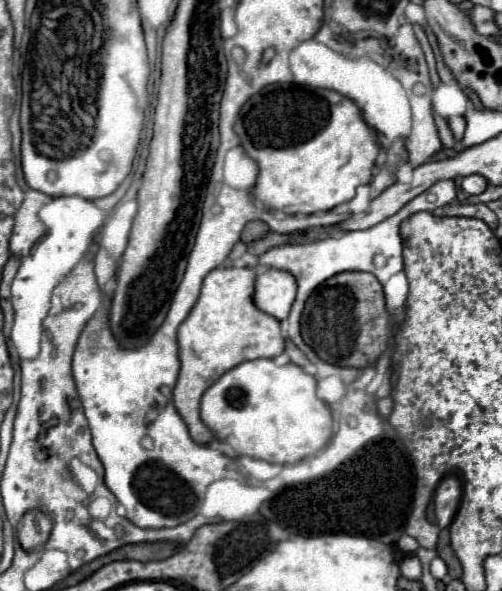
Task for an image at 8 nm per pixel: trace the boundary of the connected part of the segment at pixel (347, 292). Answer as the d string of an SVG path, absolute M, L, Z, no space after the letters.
M341 272L329 280L325 280L309 296L305 310L303 310L303 318L301 318L301 334L303 334L303 340L323 360L333 362L337 366L365 368L369 364L375 364L377 358L387 350L387 346L383 346L385 340L381 340L381 336L387 336L387 332L389 332L387 318L389 318L389 310L385 306L381 282L373 274L367 274L367 272Z

